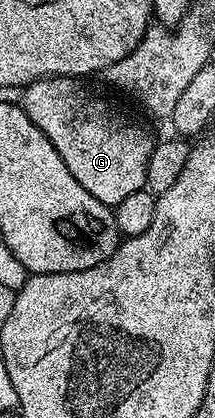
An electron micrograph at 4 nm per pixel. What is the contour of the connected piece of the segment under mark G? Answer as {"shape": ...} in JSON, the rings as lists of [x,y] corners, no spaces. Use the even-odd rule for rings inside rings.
{"shape":[[[56,76],[41,78],[37,82],[31,82],[24,87],[23,109],[26,116],[32,120],[33,126],[39,128],[39,132],[43,132],[43,136],[47,136],[47,140],[51,140],[55,152],[59,152],[59,156],[63,156],[63,164],[67,164],[67,172],[71,172],[71,176],[75,176],[75,180],[79,180],[79,184],[83,184],[83,188],[87,188],[87,192],[91,192],[91,196],[95,196],[95,200],[116,208],[127,196],[145,189],[145,177],[147,176],[149,161],[153,155],[155,138],[152,138],[139,123],[132,122],[131,119],[124,118],[121,114],[116,114],[99,95],[92,94],[83,83],[84,81],[76,78],[58,78]]]}

